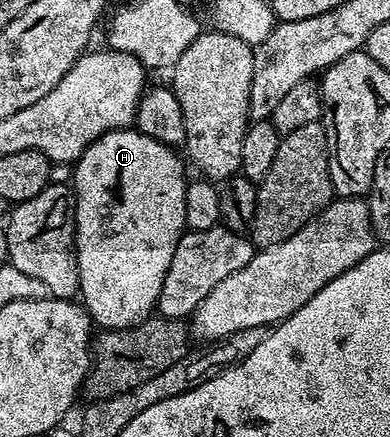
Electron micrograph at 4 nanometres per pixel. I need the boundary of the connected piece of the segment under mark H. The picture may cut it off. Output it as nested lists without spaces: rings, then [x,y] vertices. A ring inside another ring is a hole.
[[[137,128],[125,130],[109,130],[97,138],[80,157],[73,163],[74,182],[74,248],[78,252],[78,284],[80,287],[80,302],[86,307],[86,313],[90,315],[93,325],[102,330],[131,330],[145,322],[155,313],[160,288],[164,284],[164,276],[168,272],[168,264],[172,264],[172,256],[176,252],[176,244],[182,239],[186,230],[184,220],[184,198],[186,196],[186,183],[188,175],[182,167],[182,162],[177,158],[175,151],[169,146],[152,140],[152,136],[141,134]]]

